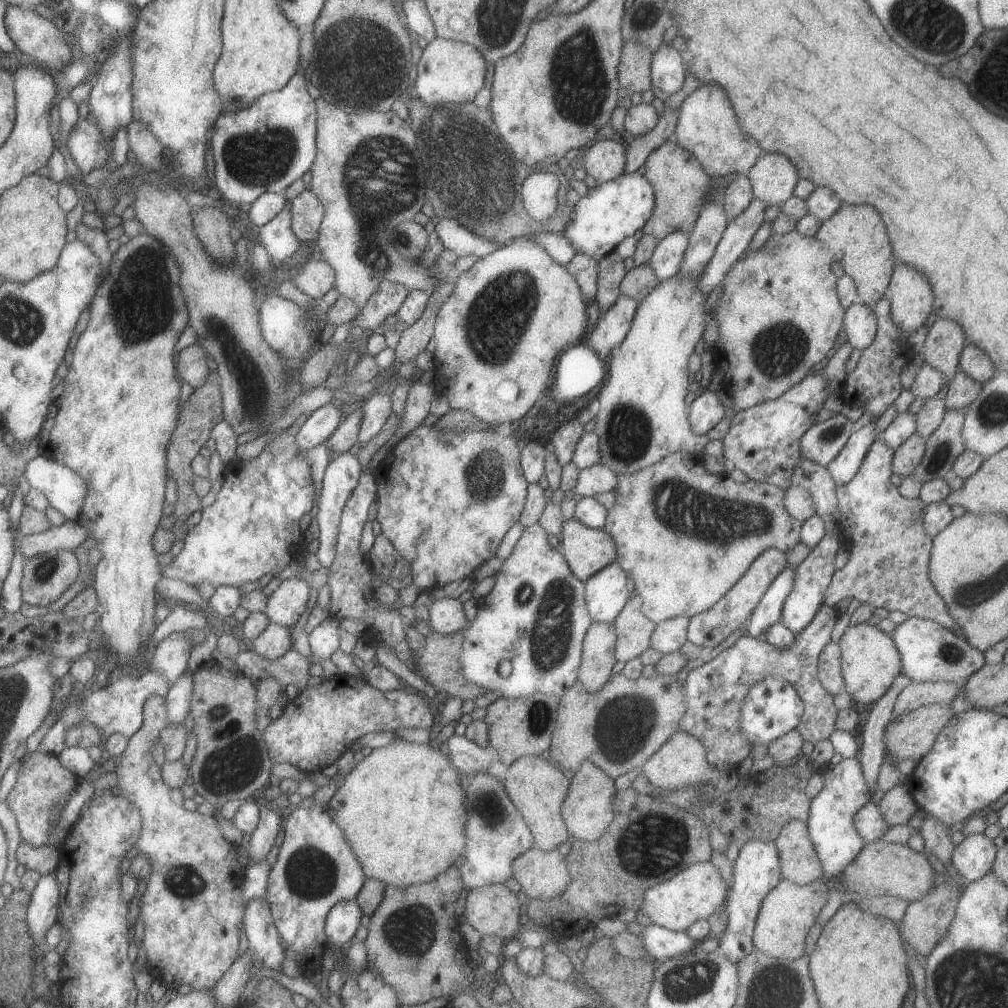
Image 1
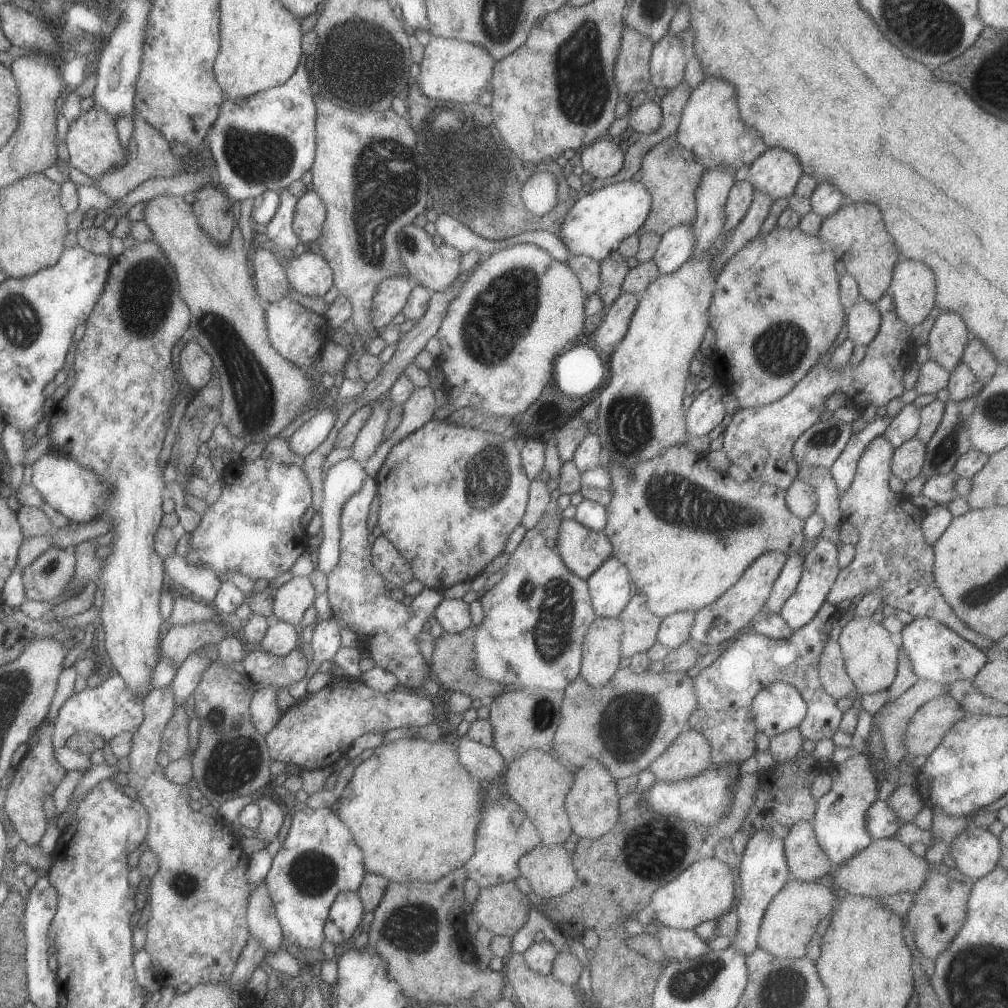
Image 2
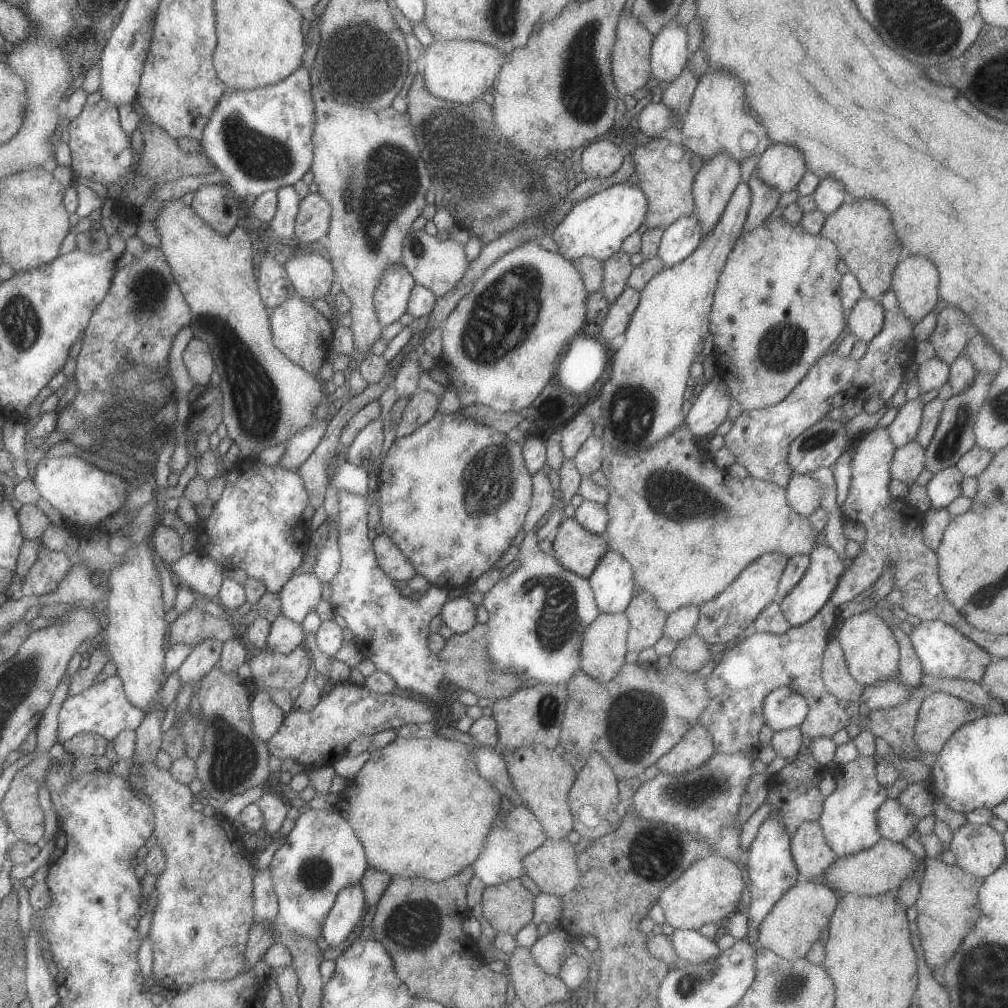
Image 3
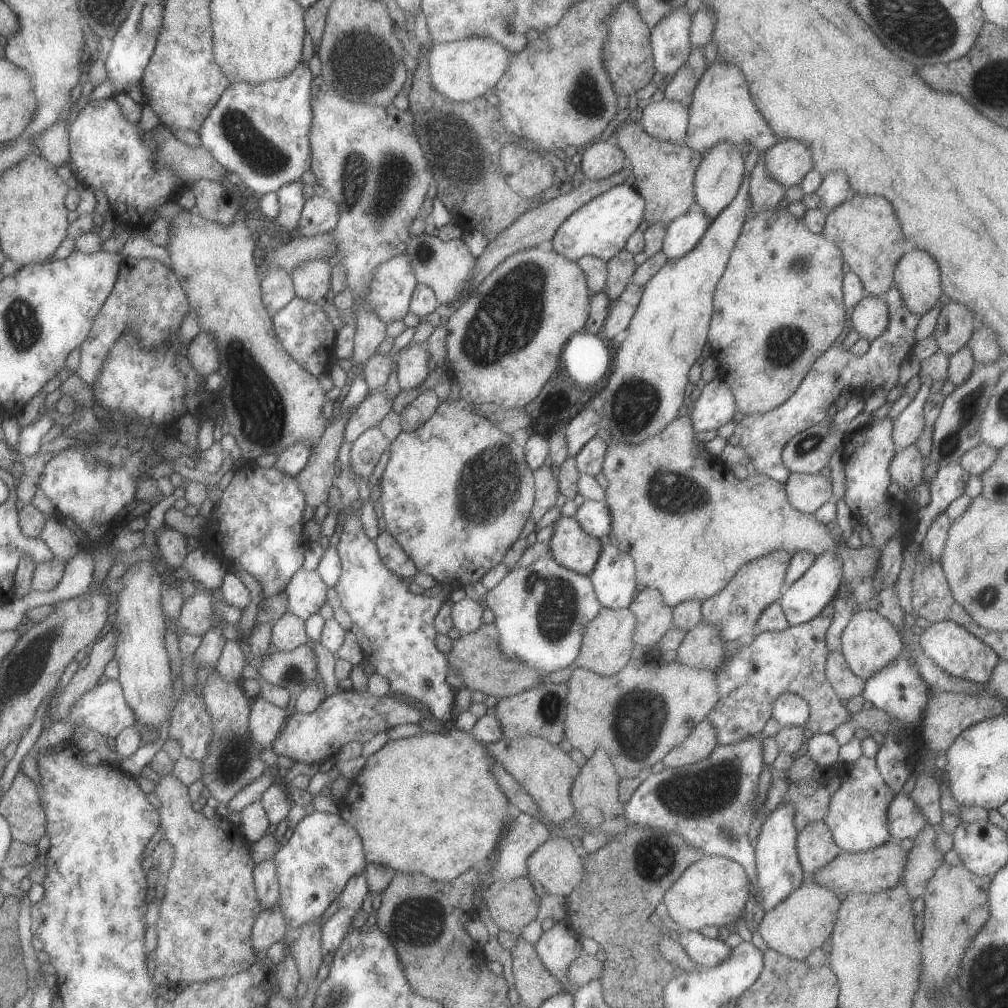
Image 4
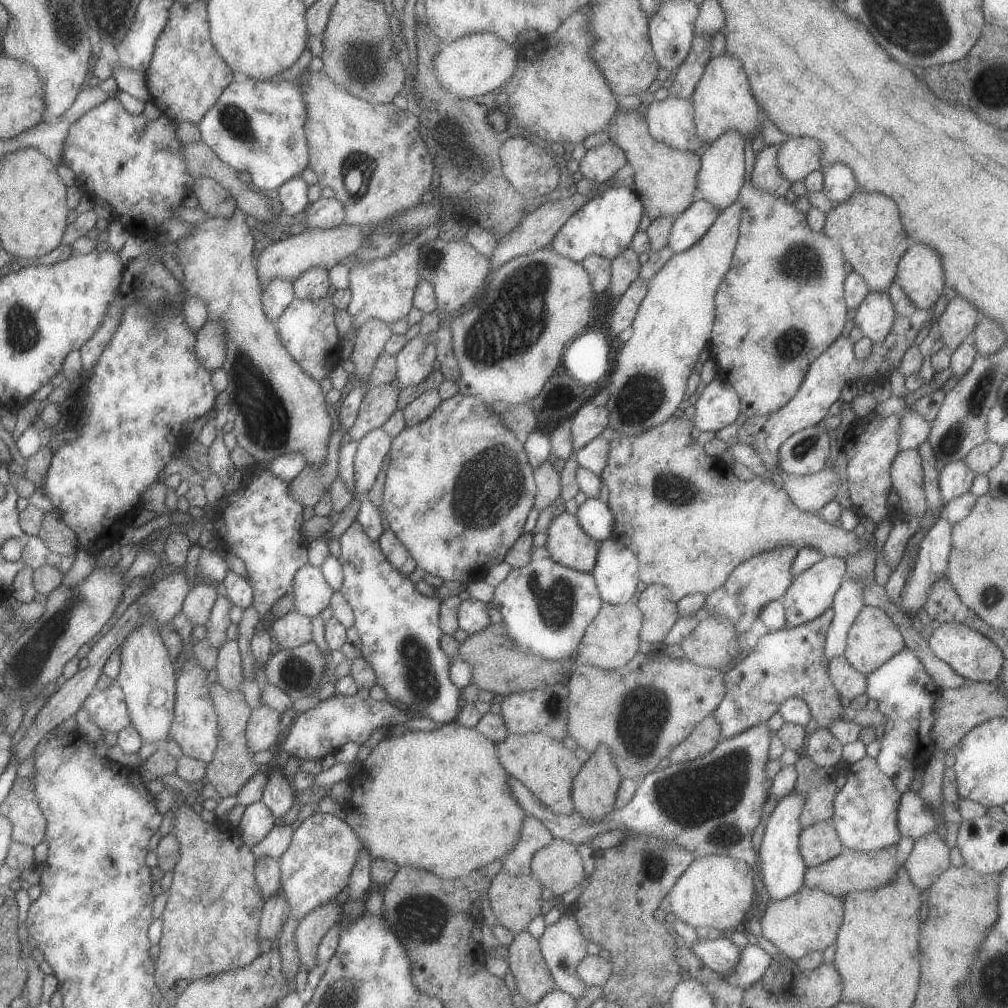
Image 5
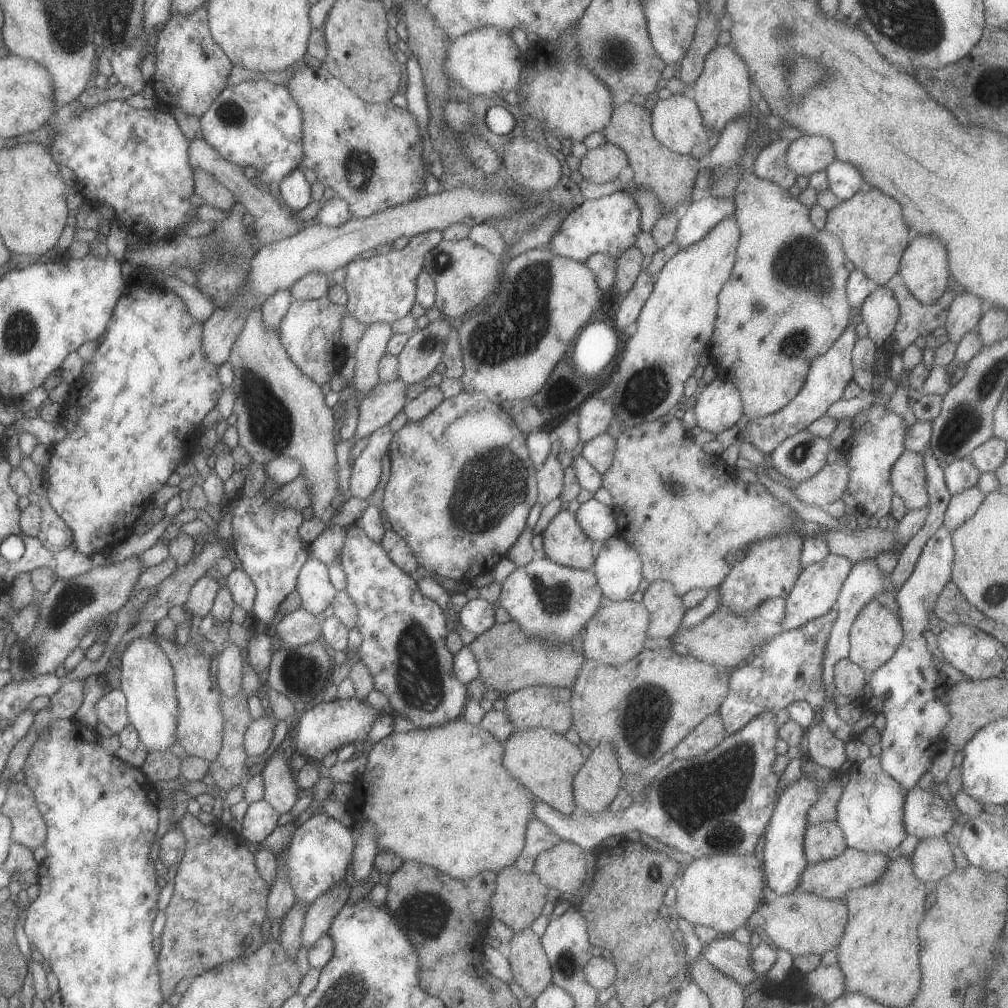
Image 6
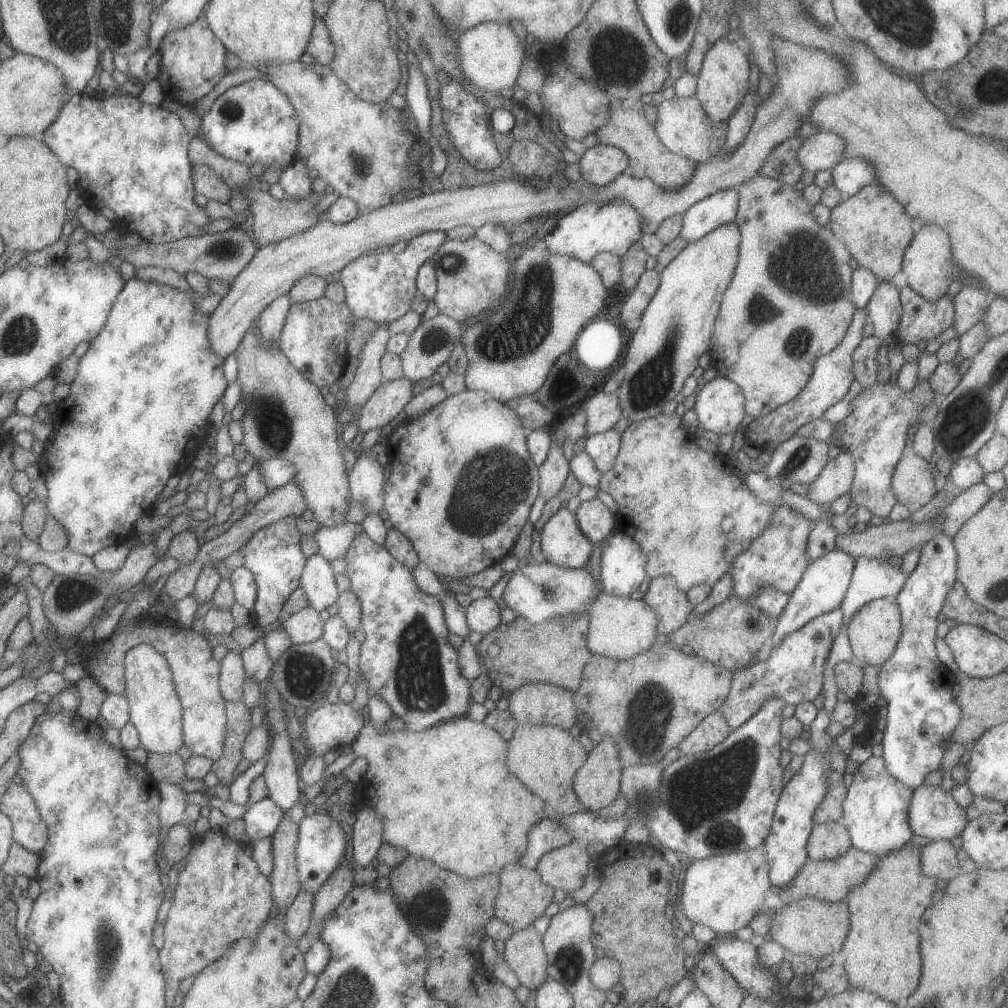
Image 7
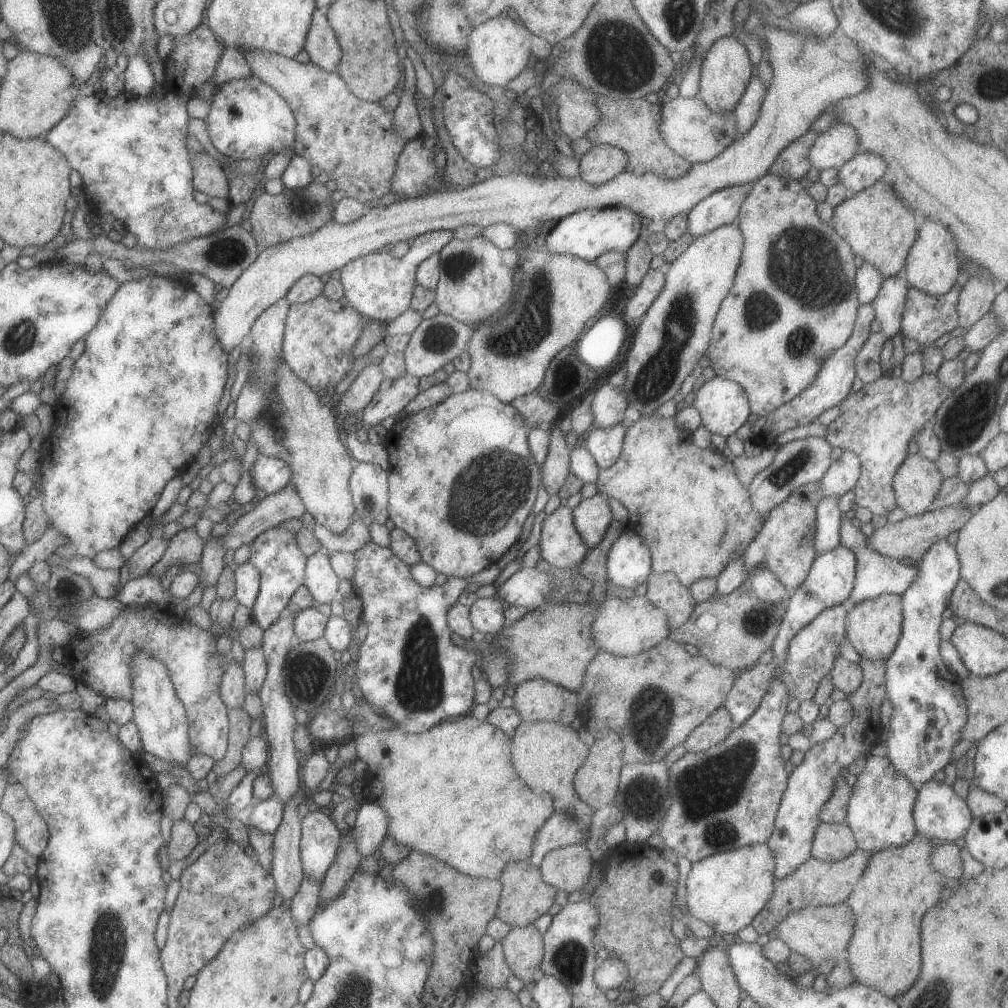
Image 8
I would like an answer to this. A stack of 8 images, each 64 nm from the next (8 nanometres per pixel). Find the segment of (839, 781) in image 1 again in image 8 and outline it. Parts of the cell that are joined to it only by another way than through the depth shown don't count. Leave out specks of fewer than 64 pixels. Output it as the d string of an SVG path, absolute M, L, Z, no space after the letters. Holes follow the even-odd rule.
M870 755L852 787L846 824L852 829L858 849L874 854L888 846L909 843L918 833L914 824L914 804L918 788L906 776L894 770L887 756Z

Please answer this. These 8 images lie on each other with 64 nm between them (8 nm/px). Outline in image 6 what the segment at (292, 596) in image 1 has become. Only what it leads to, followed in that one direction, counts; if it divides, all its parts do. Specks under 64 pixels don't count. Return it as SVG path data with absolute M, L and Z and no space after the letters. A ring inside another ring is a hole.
M312 556L300 570L296 589L302 598L302 609L308 610L310 614L320 614L335 601L337 590L328 571L328 564Z

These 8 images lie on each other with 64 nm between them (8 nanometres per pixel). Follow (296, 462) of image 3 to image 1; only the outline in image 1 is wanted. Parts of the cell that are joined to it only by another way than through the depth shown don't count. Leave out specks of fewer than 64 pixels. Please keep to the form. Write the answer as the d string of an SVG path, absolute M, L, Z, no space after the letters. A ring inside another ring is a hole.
M326 402L317 409L312 409L309 417L296 434L298 448L302 451L308 451L325 443L345 417L345 408L341 405L335 406L334 403Z

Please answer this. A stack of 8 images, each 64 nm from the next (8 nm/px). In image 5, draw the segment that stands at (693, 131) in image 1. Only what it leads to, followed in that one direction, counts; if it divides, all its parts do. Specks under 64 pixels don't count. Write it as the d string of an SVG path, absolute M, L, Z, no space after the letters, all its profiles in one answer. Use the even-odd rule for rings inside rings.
M726 51L717 57L710 58L707 62L692 100L696 116L696 134L708 144L713 143L728 130L742 134L746 141L748 138L754 138L756 134L760 134L766 145L778 145L790 140L790 136L784 134L776 124L760 116L759 104L752 96L750 82L746 78L742 64L736 58L728 56Z

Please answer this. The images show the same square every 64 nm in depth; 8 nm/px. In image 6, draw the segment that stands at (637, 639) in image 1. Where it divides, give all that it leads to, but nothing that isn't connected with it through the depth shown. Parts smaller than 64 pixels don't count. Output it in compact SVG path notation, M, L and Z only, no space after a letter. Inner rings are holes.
M666 580L651 582L641 602L650 614L646 636L671 639L682 626L687 611L682 596L676 594L674 584Z

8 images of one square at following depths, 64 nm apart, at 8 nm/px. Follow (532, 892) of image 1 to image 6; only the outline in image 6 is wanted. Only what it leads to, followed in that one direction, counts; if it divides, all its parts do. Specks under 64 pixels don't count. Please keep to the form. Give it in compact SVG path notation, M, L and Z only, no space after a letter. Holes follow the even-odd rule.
M561 840L558 846L542 852L536 858L533 872L549 888L570 893L586 884L586 859L584 849L570 841Z

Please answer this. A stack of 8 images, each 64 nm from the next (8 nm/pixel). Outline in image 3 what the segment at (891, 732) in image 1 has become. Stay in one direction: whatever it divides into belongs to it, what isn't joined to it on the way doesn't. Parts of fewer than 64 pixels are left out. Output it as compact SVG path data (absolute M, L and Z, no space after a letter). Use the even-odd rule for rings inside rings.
M930 692L921 704L913 740L923 755L937 754L960 726L986 714L982 708L947 692Z

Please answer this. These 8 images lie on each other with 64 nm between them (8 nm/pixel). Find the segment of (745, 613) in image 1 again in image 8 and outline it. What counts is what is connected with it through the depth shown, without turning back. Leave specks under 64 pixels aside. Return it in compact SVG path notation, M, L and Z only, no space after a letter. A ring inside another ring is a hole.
M793 492L770 512L751 543L745 547L742 560L746 568L746 577L756 568L766 568L778 578L789 591L799 587L806 575L810 574L812 563L818 556L816 550L816 506L800 493Z

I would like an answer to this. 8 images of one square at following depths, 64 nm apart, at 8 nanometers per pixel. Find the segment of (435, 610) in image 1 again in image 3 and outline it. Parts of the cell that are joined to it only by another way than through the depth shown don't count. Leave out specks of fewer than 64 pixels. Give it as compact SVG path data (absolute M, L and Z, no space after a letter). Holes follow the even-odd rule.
M464 594L455 600L448 599L442 607L440 618L454 633L465 633L476 626L476 607Z

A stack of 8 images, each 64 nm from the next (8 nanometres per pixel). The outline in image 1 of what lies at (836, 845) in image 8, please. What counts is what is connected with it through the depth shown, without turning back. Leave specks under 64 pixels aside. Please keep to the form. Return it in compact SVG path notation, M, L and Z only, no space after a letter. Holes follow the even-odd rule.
M791 820L784 824L775 842L784 879L807 885L822 878L822 862L810 840L807 822Z

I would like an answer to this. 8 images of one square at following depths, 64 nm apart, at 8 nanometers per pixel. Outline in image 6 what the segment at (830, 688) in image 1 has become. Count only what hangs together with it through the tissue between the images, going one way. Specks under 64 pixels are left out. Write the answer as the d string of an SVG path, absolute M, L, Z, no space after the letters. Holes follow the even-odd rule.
M849 658L840 660L834 666L834 682L839 694L848 696L851 701L863 696L868 675Z

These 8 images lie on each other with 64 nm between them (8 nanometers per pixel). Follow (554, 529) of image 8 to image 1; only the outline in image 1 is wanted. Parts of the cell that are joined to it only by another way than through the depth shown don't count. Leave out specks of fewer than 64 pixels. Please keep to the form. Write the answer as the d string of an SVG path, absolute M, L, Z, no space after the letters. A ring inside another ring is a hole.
M572 518L564 522L560 536L562 538L559 547L561 553L566 558L570 570L584 583L598 570L616 561L616 544L614 544L612 535L604 529L590 528Z

